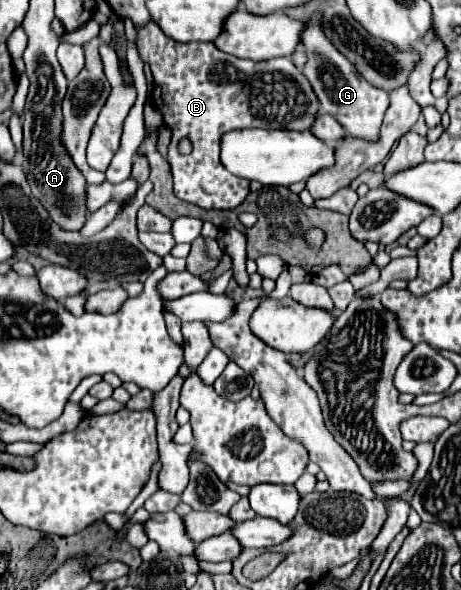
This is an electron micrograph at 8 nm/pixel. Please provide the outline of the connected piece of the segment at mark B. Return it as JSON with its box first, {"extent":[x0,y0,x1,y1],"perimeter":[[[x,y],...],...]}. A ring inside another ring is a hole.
{"extent":[135,22,319,210],"perimeter":[[[151,22],[145,26],[135,26],[135,46],[145,64],[151,66],[155,88],[151,92],[151,104],[161,112],[163,124],[171,130],[173,138],[167,152],[167,162],[171,164],[175,194],[177,198],[191,202],[195,206],[207,210],[233,210],[237,208],[245,196],[249,194],[249,180],[233,176],[219,160],[219,136],[237,130],[237,128],[287,128],[287,130],[307,130],[319,112],[317,96],[313,94],[309,80],[301,74],[299,68],[289,58],[271,58],[263,62],[241,60],[229,56],[213,46],[213,42],[171,42],[165,38],[157,26]],[[181,138],[189,138],[193,144],[193,152],[189,156],[181,156],[177,152],[177,142]]]}

